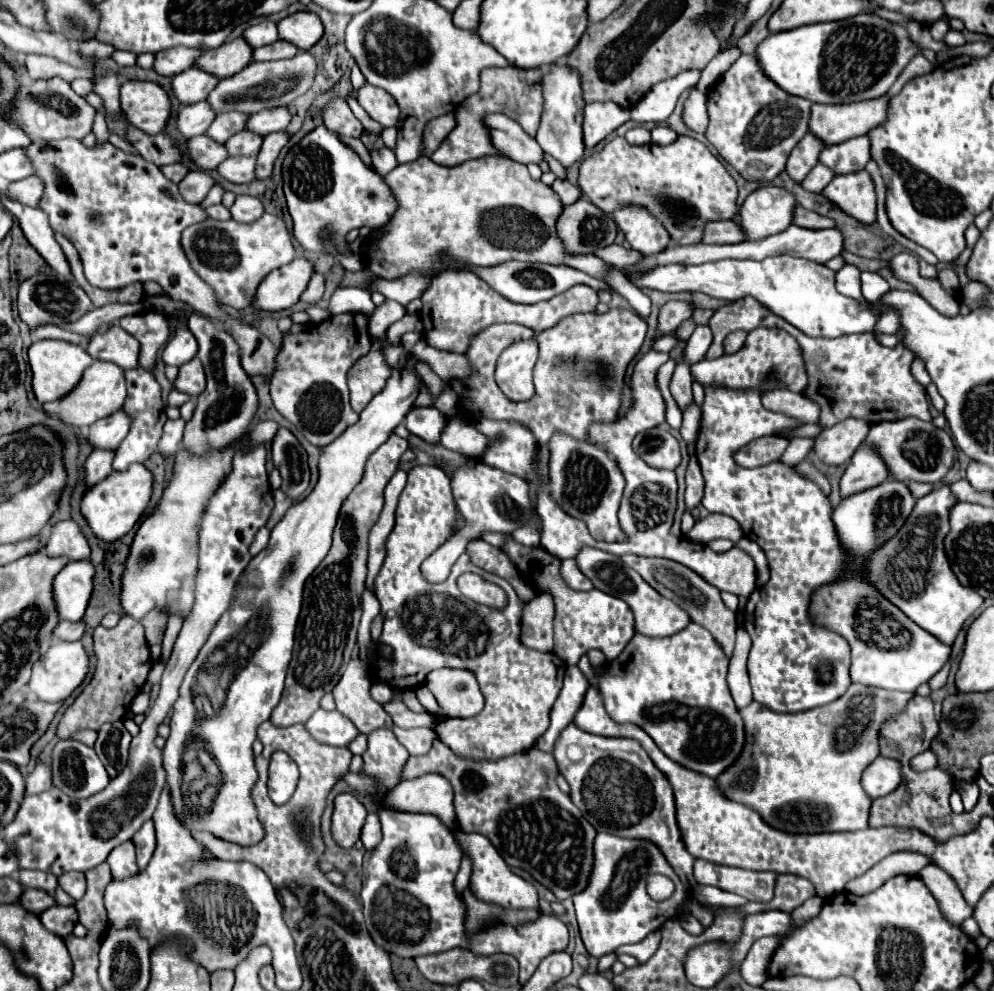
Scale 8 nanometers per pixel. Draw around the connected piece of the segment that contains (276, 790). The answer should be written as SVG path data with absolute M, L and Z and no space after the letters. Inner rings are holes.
M283 751L275 752L269 764L268 795L270 799L280 805L286 803L298 783L298 767L296 763Z

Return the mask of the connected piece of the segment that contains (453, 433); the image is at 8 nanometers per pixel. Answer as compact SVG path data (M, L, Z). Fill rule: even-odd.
M452 417L442 433L440 443L450 451L478 459L480 453L484 453L484 445L488 445L488 437L484 437L484 433L468 425L464 419Z

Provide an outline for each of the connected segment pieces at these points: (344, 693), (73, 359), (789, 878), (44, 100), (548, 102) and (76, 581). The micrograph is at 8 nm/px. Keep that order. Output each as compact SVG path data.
M350 661L332 695L336 709L348 717L360 733L370 733L380 727L390 727L392 717L380 703L370 697L370 671L362 661Z
M44 339L44 341L34 343L28 349L28 358L32 373L34 373L32 389L40 403L62 399L64 395L68 395L80 383L84 369L90 367L94 361L80 345L74 345L68 341L58 341L58 339Z
M778 875L776 883L776 893L774 899L768 903L748 903L742 907L744 913L760 913L764 909L780 909L780 911L794 911L798 905L802 905L806 899L814 897L816 889L814 885L798 875Z
M60 77L52 79L40 79L34 81L30 87L20 87L16 97L16 109L10 113L10 119L14 125L22 127L30 139L84 139L94 125L96 109L88 105L88 101L72 91L72 87L62 81Z
M552 65L552 71L542 79L542 95L544 95L544 111L538 127L538 145L542 151L556 157L564 167L576 163L584 155L584 137L582 137L582 119L584 119L584 99L580 77L574 69L566 65Z
M88 559L68 563L54 579L54 599L62 619L78 621L84 617L92 595L92 563Z

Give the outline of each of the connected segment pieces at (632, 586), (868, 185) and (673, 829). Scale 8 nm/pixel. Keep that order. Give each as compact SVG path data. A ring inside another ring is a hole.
M586 547L580 551L576 561L578 561L580 571L594 583L596 589L610 593L612 597L620 597L622 601L628 603L628 607L634 613L634 631L636 633L642 633L646 637L670 637L670 635L682 631L684 627L688 627L688 623L692 623L692 619L688 617L688 613L684 613L684 609L680 609L672 599L668 599L668 597L660 595L656 589L652 589L634 569L626 567L620 557L604 553L600 549Z
M868 171L836 175L822 193L860 223L876 221L876 191Z
M570 723L556 739L552 755L558 763L560 773L572 789L570 797L574 805L596 827L596 831L606 831L630 839L648 839L660 845L662 853L666 855L668 863L674 867L682 883L688 887L696 885L692 877L694 857L684 849L684 841L680 837L672 785L666 781L664 773L656 769L638 741L592 735ZM570 745L578 745L584 749L582 761L572 761L568 757Z

